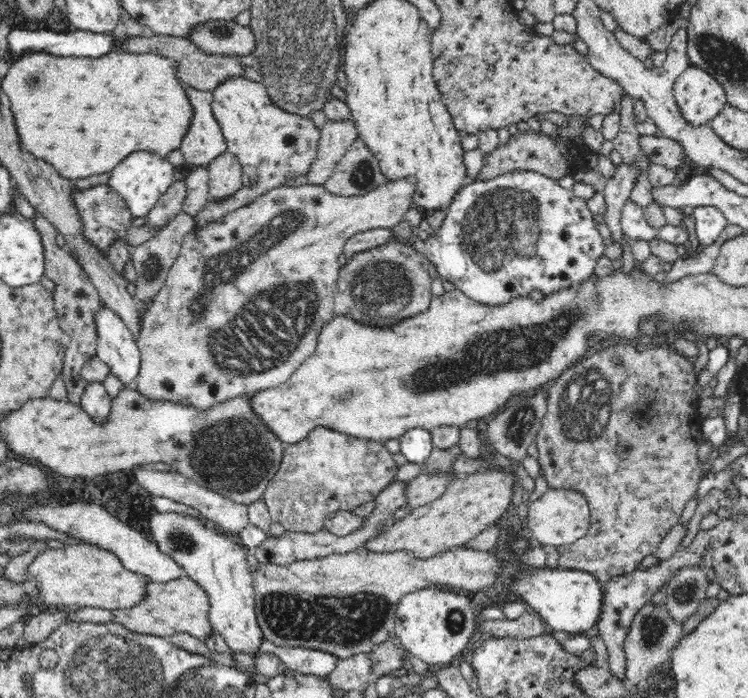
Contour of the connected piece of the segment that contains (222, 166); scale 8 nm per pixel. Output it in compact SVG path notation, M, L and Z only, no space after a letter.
M227 150L209 162L206 169L209 172L208 186L212 201L224 200L246 188L246 169L239 158Z

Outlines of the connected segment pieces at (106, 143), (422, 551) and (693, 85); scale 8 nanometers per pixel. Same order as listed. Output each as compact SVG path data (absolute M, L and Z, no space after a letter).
M42 51L20 55L17 60L12 62L8 73L1 80L2 91L10 99L10 110L14 115L14 127L16 127L16 133L18 133L18 139L20 139L20 151L32 153L34 157L50 163L60 176L73 181L78 178L88 178L88 176L94 176L94 174L111 172L130 152L136 152L136 150L148 150L148 152L154 152L154 154L166 158L172 150L180 148L182 138L188 132L188 124L192 120L192 105L188 103L182 82L176 78L176 68L177 64L174 59L154 53L130 54L112 51L104 54L104 56L98 56L98 58L56 56Z
M480 469L464 480L456 477L439 499L411 509L407 516L394 522L388 521L374 538L362 544L360 550L369 554L390 554L402 550L413 558L426 560L457 548L502 518L512 498L512 484L514 480L510 473L503 474L502 471Z
M689 66L682 72L674 84L673 91L684 121L692 127L710 125L711 120L716 118L716 115L720 114L720 111L727 105L724 87L698 67Z

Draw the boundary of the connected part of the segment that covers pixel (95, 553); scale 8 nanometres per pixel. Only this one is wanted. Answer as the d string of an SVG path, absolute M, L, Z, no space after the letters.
M88 543L66 544L60 549L46 549L28 566L25 582L38 589L41 600L61 608L104 608L115 611L136 606L146 594L146 577L125 569L112 553Z

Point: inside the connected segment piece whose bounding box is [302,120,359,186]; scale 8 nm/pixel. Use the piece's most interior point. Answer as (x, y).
(336, 136)

